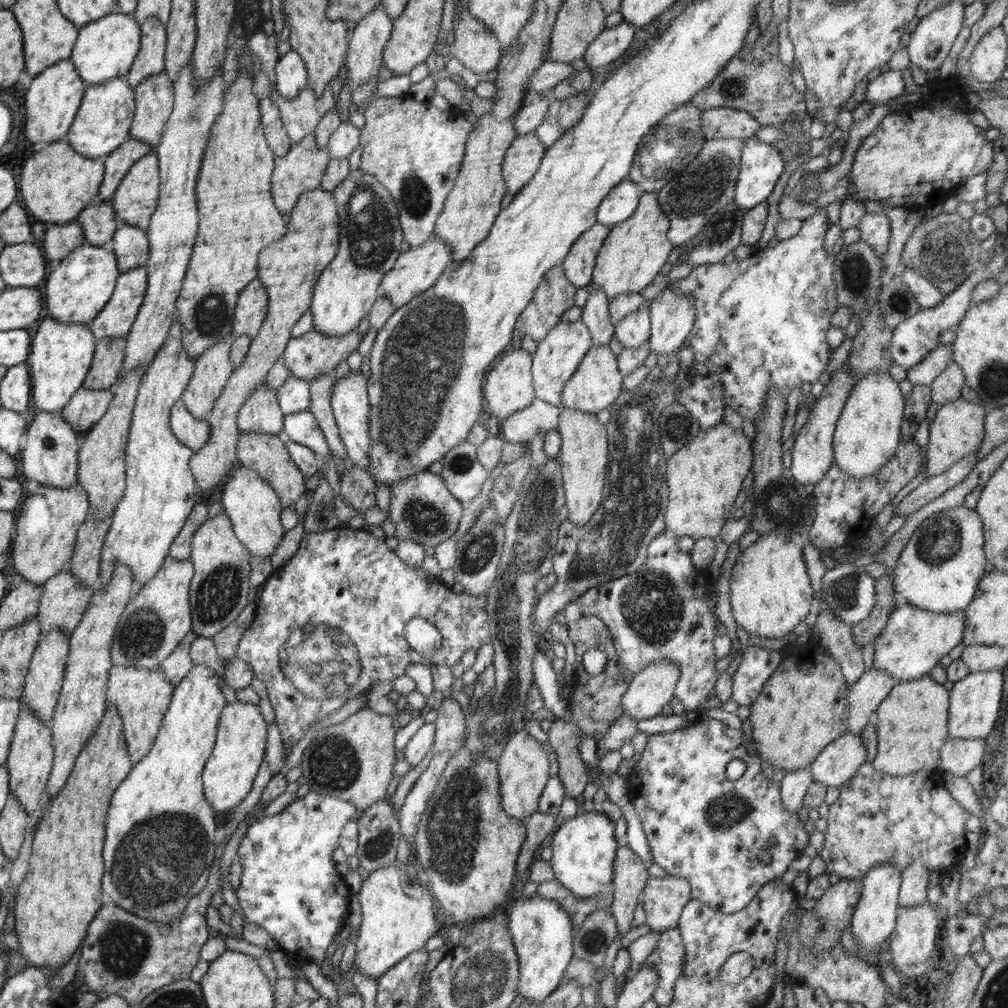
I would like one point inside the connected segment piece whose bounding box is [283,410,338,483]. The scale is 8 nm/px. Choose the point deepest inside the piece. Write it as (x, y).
(301, 427)

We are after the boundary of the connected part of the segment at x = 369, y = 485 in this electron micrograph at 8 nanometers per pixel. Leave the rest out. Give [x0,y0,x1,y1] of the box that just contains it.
[337,467,377,516]

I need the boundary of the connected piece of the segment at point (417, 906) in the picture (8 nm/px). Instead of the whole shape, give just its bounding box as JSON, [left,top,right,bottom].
[356,861,442,982]

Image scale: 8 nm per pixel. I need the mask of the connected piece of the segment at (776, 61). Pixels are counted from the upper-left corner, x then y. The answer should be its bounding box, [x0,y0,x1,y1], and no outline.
[691,19,808,129]

